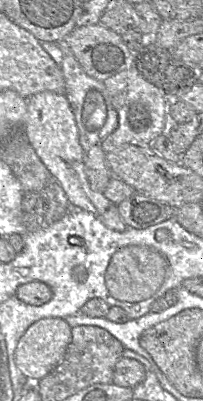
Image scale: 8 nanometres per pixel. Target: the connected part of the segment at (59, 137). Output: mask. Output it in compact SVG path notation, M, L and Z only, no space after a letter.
M43 91L29 97L23 130L38 157L61 184L71 205L91 212L112 230L124 231L127 228L117 205L106 198L103 192L95 191L90 186L85 173L84 150L79 143L75 115L65 94Z

